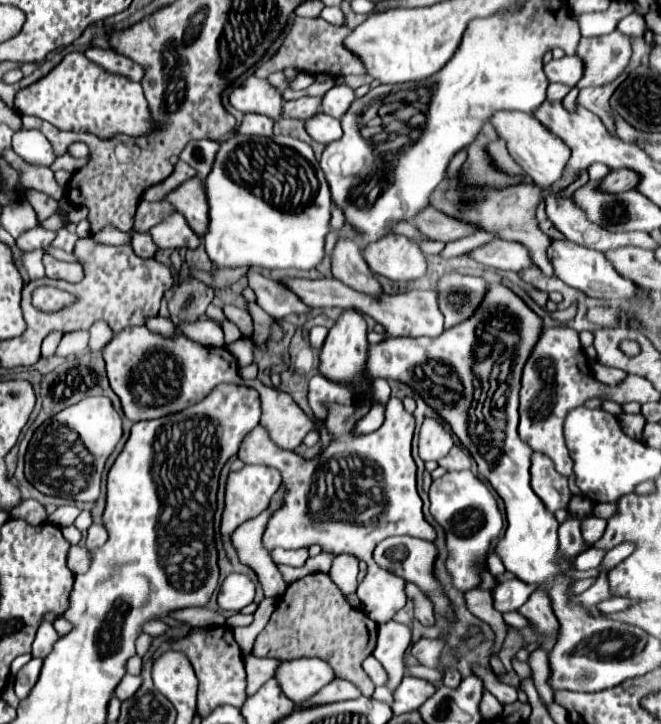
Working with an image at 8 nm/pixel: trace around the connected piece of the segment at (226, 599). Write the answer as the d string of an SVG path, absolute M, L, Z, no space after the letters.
M229 574L221 584L217 604L223 610L239 612L255 600L255 582L247 574Z

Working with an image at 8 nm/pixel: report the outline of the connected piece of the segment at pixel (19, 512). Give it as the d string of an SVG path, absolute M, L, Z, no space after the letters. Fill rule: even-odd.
M31 498L23 500L17 508L13 508L11 516L13 518L23 518L23 520L31 522L33 526L47 522L47 510L45 510L45 506L41 502L37 502L37 500L31 500Z

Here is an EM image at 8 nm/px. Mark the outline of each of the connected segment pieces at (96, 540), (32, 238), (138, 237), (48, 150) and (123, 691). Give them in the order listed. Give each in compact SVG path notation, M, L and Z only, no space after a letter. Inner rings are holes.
M91 524L87 530L87 548L93 550L107 542L107 530L103 524Z
M41 226L25 232L19 240L17 240L17 246L23 250L23 252L33 252L33 250L39 250L39 248L47 248L55 238L55 232L49 232L49 230L43 230Z
M131 230L131 242L129 242L129 246L131 246L131 248L135 250L135 254L141 256L141 258L151 258L151 256L155 256L155 244L153 244L153 240L151 240L149 234L139 234L139 232Z
M15 132L13 150L31 166L51 168L55 162L55 152L41 132Z
M127 674L127 676L119 682L119 686L115 688L115 696L123 702L123 700L135 696L135 692L139 690L139 686L141 686L141 678L139 678L139 676L131 676L131 674Z

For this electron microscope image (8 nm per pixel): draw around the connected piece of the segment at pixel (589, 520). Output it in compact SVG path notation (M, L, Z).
M587 516L585 518L585 542L595 544L605 530L605 520L597 518L597 516Z

